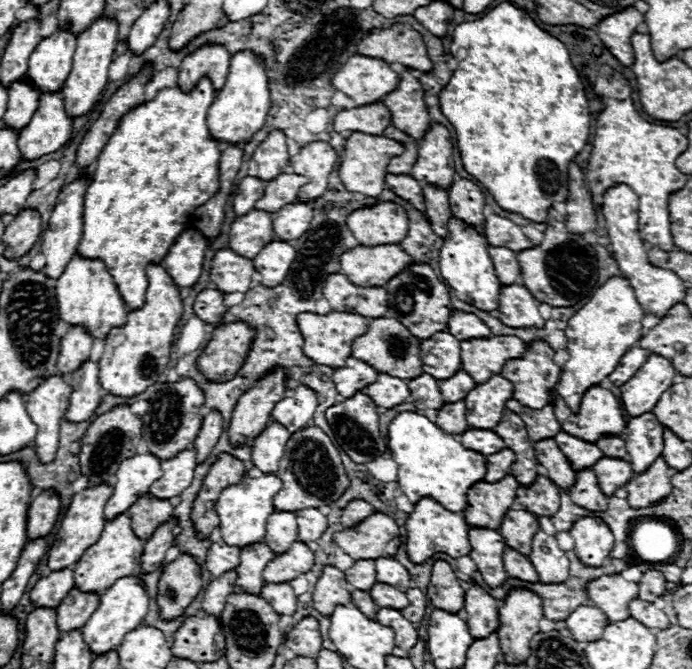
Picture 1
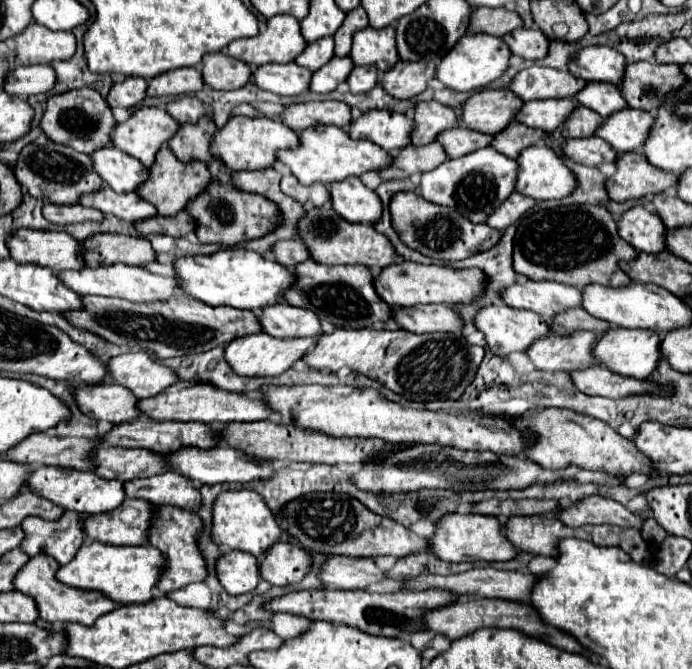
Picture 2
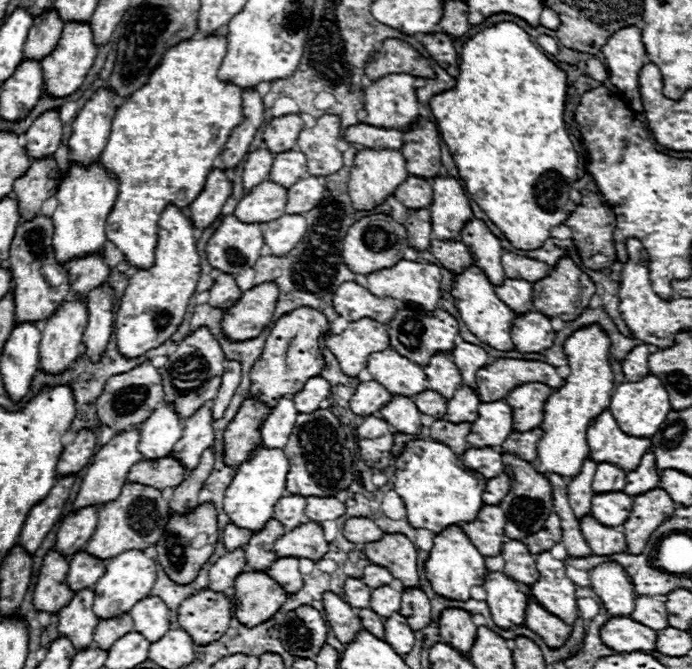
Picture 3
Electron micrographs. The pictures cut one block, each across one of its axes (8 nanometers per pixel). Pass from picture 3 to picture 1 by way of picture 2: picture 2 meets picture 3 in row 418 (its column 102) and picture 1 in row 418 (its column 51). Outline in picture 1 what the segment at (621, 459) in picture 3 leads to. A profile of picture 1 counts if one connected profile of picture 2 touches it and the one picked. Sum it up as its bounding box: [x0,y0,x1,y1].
[552,386,626,442]

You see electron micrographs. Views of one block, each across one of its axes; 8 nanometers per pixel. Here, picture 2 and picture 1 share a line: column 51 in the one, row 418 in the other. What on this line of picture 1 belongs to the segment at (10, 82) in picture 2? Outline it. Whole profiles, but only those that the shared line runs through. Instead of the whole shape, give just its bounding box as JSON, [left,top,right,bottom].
[66,362,104,422]

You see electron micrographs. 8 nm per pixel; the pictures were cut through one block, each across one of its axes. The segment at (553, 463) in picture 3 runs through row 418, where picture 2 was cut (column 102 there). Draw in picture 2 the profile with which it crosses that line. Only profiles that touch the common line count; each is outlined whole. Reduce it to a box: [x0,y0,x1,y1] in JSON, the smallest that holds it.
[56,542,166,606]

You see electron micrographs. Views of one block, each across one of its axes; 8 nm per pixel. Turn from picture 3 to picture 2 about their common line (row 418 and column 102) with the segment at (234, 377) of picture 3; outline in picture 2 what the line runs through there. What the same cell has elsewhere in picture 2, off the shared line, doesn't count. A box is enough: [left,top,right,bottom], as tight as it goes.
[42,204,104,226]

